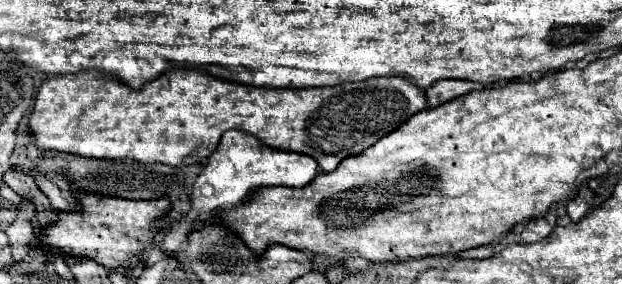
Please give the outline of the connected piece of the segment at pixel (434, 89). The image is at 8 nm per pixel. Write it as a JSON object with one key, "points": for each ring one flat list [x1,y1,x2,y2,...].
{"points":[[438,80,424,92,426,92,428,106,440,106,448,100,454,100,472,90,482,90,482,88,484,88,482,84,474,84,474,82,466,82,466,80]]}

